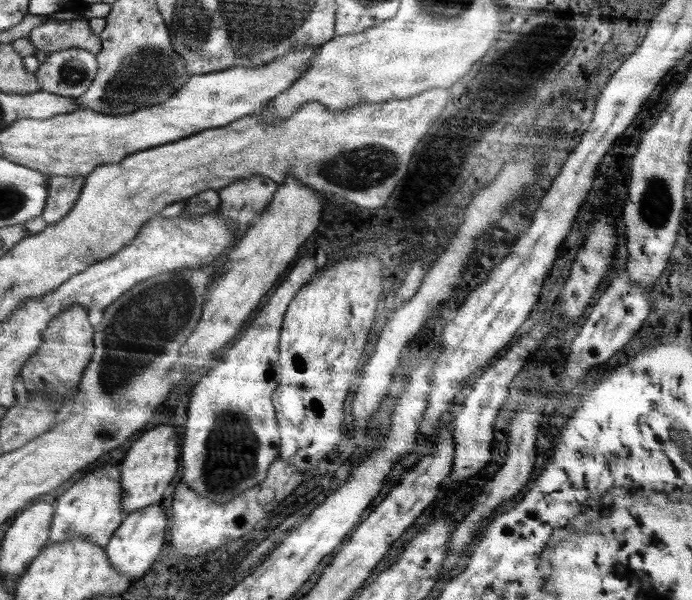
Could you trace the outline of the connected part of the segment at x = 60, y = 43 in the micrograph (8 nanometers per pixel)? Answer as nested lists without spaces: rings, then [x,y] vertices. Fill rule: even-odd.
[[[84,18],[49,20],[34,28],[27,38],[35,45],[36,53],[44,51],[46,55],[67,49],[84,49],[96,55],[102,49],[100,36],[91,32],[89,20]]]

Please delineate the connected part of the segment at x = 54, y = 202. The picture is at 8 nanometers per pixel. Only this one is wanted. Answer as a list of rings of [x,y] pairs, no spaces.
[[[52,175],[48,178],[48,198],[41,214],[47,225],[56,224],[74,208],[84,183],[82,176]]]

